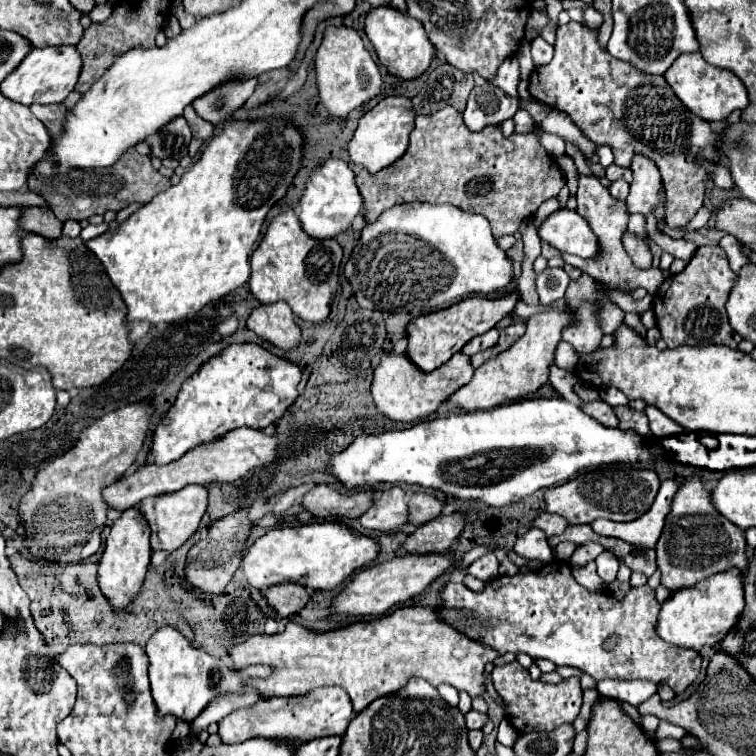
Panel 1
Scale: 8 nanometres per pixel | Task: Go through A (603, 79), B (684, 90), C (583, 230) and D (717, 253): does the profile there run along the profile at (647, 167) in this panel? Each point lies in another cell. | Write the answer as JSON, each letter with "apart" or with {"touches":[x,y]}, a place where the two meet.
{"A":{"touches":[659,174]},"B":"apart","C":"apart","D":"apart"}

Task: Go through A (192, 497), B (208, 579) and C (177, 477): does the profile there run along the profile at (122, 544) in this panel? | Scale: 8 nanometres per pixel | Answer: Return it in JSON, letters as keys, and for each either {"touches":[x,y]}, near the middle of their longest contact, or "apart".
{"A":{"touches":[148,526]},"B":"apart","C":{"touches":[130,506]}}

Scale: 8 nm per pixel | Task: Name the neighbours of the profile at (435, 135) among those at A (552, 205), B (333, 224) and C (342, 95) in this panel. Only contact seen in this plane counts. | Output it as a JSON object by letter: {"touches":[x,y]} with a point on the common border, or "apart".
{"A":{"touches":[542,203]},"B":{"touches":[358,191]},"C":"apart"}

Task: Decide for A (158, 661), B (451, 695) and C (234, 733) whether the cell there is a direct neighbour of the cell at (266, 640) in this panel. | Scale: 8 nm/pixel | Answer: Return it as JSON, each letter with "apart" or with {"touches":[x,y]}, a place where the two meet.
{"A":{"touches":[252,676]},"B":{"touches":[449,684]},"C":{"touches":[316,688]}}

